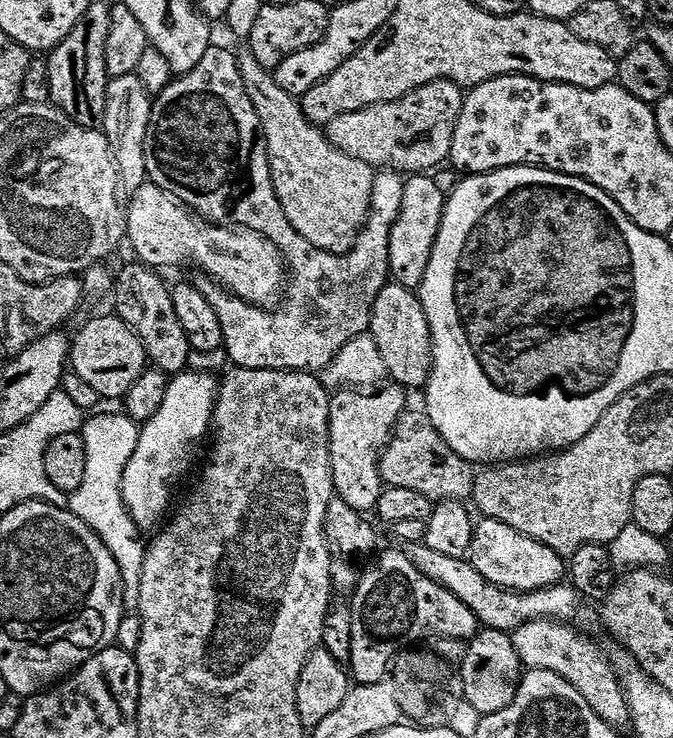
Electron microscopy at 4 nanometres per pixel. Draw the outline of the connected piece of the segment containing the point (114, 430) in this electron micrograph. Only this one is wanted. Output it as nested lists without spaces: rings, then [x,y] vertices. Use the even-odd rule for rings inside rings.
[[[120,410],[104,412],[101,416],[89,415],[82,429],[86,442],[86,474],[82,477],[82,486],[70,493],[70,511],[90,525],[110,554],[114,554],[125,585],[139,581],[146,551],[145,541],[140,541],[142,533],[132,521],[122,492],[126,468],[130,466],[130,458],[134,458],[134,450],[138,450],[140,430],[141,425]]]

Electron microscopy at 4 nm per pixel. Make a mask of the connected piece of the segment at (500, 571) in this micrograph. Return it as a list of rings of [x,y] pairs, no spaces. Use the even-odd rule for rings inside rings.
[[[481,519],[475,525],[470,562],[484,578],[515,592],[533,592],[561,583],[566,576],[565,557],[550,546],[497,520]]]

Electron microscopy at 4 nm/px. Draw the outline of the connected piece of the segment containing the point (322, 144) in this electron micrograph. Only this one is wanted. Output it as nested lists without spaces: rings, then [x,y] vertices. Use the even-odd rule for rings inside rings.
[[[251,50],[239,53],[242,82],[258,110],[262,136],[268,146],[268,161],[274,190],[288,224],[306,242],[323,252],[343,254],[361,239],[368,211],[372,208],[372,187],[377,169],[352,158],[328,141],[325,129],[306,118],[301,101],[278,86],[275,75],[254,58]]]

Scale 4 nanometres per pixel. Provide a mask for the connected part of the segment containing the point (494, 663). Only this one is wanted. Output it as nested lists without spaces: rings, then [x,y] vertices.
[[[481,629],[469,641],[464,653],[461,672],[464,700],[470,702],[481,717],[504,710],[516,697],[521,675],[522,665],[511,635],[504,631]]]

